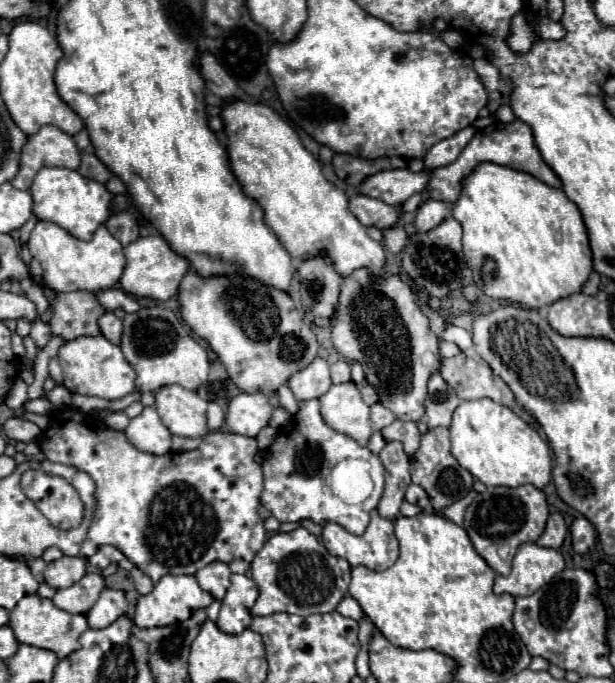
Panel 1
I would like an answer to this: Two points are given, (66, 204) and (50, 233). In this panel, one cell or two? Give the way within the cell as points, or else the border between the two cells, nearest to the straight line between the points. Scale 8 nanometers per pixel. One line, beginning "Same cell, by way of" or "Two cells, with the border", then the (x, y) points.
Two cells, with the border (38, 220), (54, 222), (54, 224), (58, 224), (60, 228), (64, 228), (72, 236), (85, 241), (91, 240), (96, 230), (101, 225), (105, 225)

